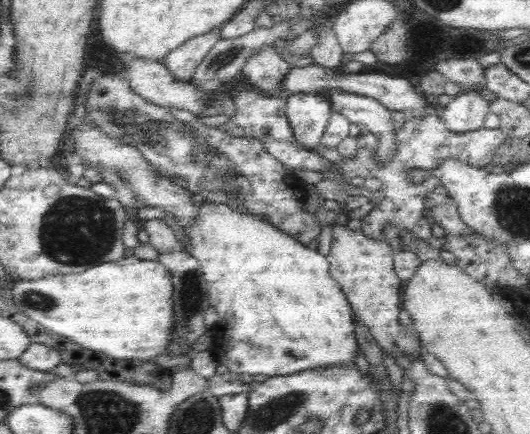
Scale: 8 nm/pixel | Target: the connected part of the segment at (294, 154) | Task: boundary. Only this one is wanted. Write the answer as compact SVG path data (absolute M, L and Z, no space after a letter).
M430 115L423 121L407 118L405 125L397 131L399 149L397 149L395 157L382 166L374 161L376 138L373 135L368 135L364 139L353 158L347 159L342 157L339 166L330 163L317 152L307 150L306 148L292 147L287 143L264 143L264 145L273 157L282 161L283 165L292 170L331 172L347 181L350 181L352 177L364 177L365 179L375 177L383 184L383 188L380 191L384 194L384 200L373 206L371 211L360 219L359 231L363 232L365 237L381 240L383 239L383 230L387 226L395 226L395 228L415 234L415 237L419 238L419 240L429 244L433 241L431 229L433 222L425 216L425 211L428 210L426 203L429 198L442 193L443 182L438 178L431 177L424 181L425 183L421 183L421 185L411 185L407 177L407 171L415 170L415 168L439 169L447 161L461 161L475 169L483 169L492 163L495 150L500 149L501 145L504 145L506 138L499 128L480 128L476 131L454 133L448 131L441 119L436 115Z

